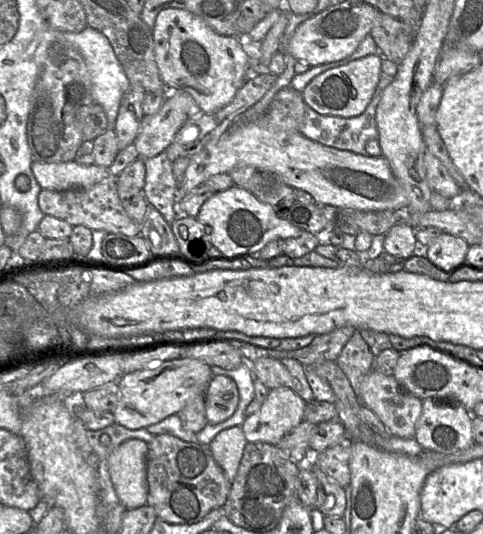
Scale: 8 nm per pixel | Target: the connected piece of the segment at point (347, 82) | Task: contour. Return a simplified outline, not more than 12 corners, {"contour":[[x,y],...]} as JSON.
{"contour":[[381,54],[313,78],[302,96],[321,115],[351,118],[371,102]]}

